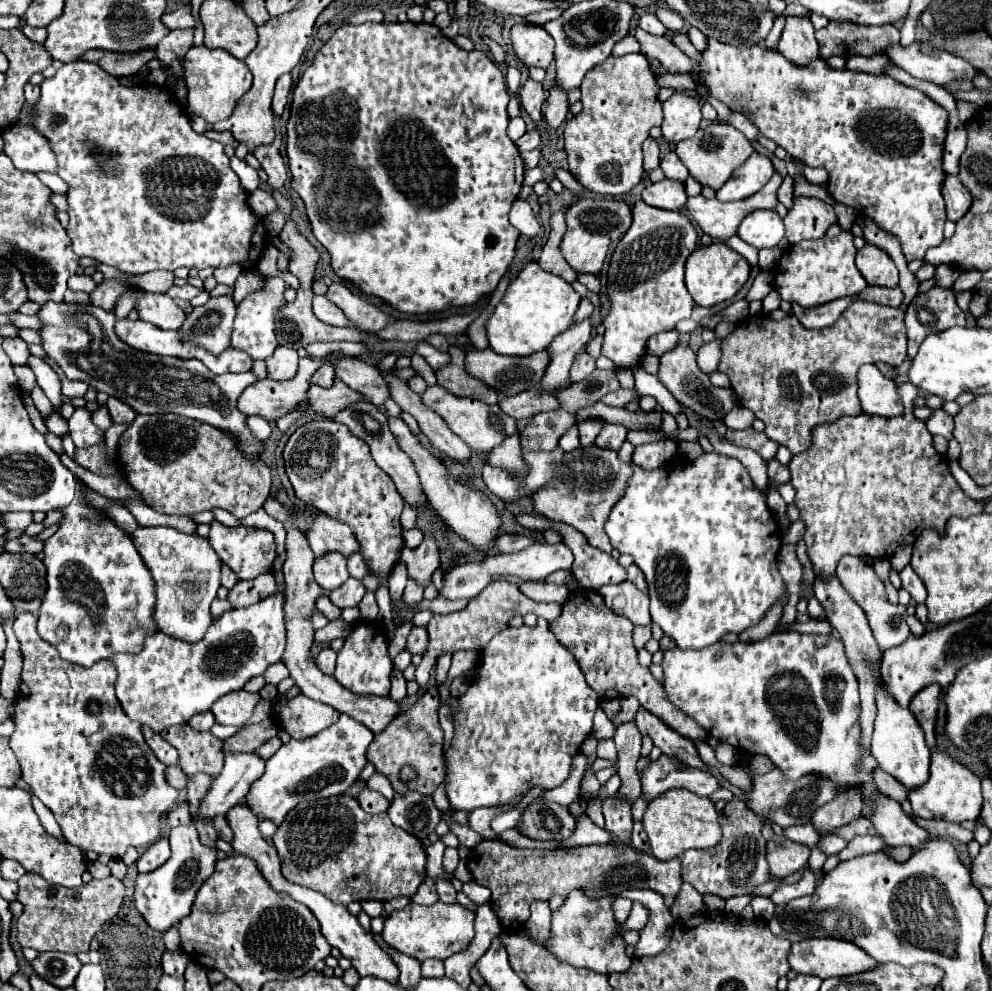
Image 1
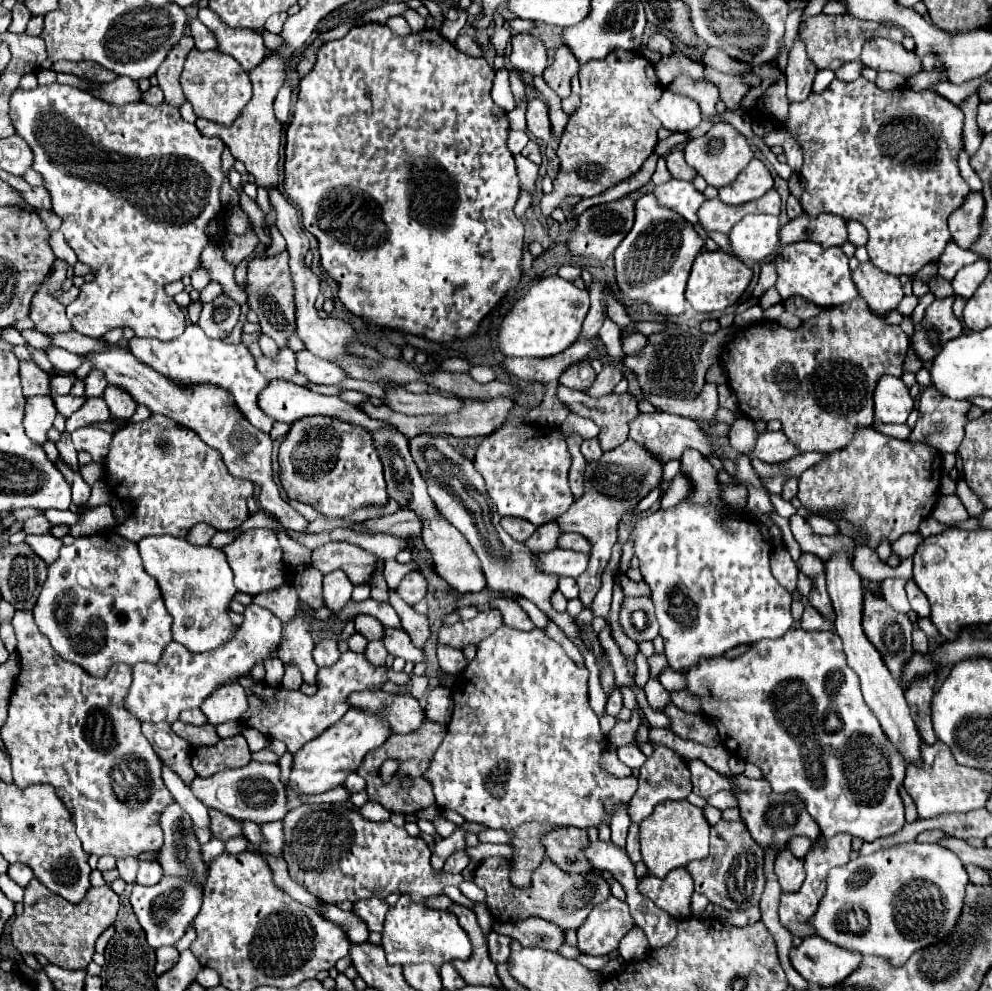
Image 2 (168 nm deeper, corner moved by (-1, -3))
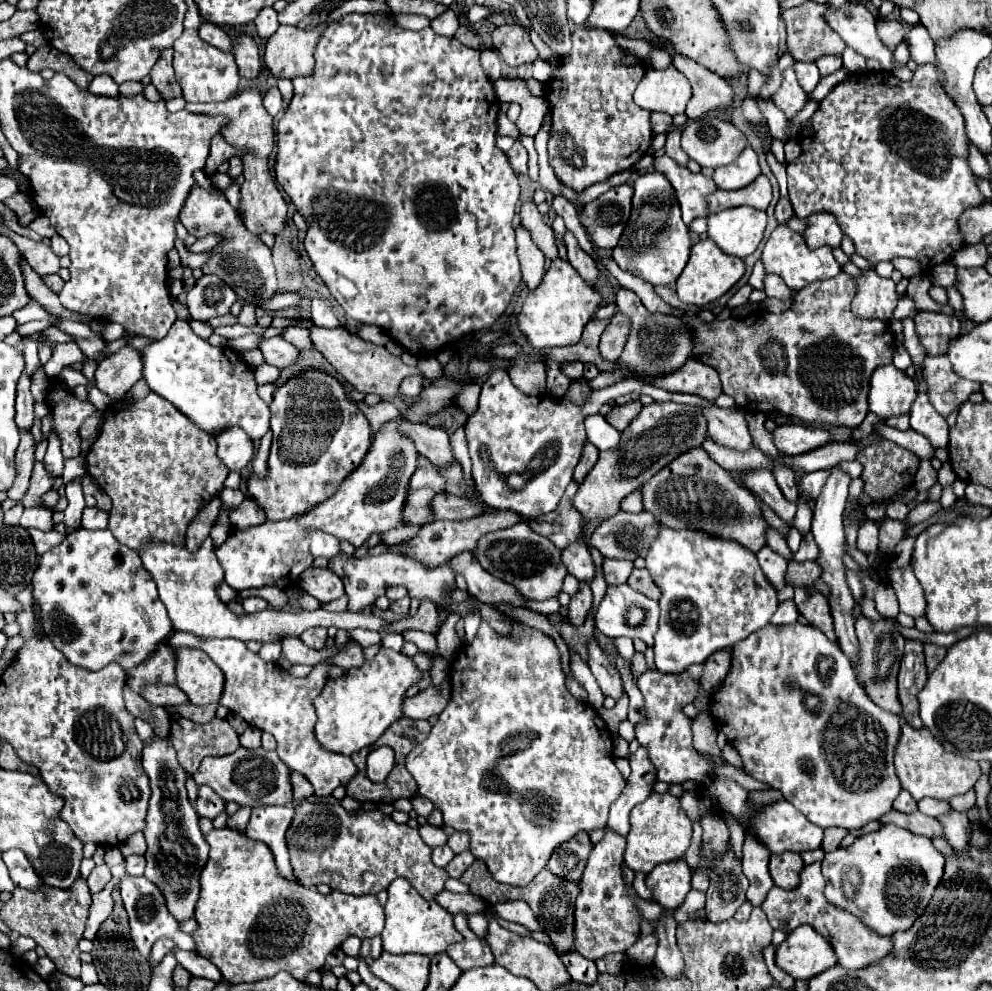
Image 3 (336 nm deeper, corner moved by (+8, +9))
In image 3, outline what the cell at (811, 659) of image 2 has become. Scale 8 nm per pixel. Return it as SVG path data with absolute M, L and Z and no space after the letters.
M798 621L792 623L792 625L772 625L770 623L764 629L758 629L756 633L748 635L744 641L736 643L734 649L732 649L730 671L728 671L726 679L722 681L722 685L712 695L710 715L714 717L718 729L728 737L728 743L734 749L738 749L738 753L744 761L744 771L748 775L752 775L754 779L764 781L774 789L780 789L788 803L792 803L800 813L804 813L810 823L814 823L822 829L826 829L826 827L842 827L842 829L848 829L848 831L862 829L866 823L876 821L884 813L888 813L892 809L894 799L898 797L898 793L902 789L900 781L894 773L894 753L896 753L896 745L900 741L900 717L880 709L864 693L864 687L856 679L856 671L854 671L850 659L844 657L844 653L840 653L838 645L834 641L830 641L820 629L816 629L812 625L802 625Z

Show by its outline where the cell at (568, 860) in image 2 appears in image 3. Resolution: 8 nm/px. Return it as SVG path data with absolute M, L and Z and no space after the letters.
M576 833L572 841L566 841L564 845L560 845L560 849L552 853L546 869L568 881L580 881L592 847L594 845L588 839L588 833Z

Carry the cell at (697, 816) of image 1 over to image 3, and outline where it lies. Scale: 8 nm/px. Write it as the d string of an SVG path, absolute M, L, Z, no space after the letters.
M652 793L644 803L636 805L630 815L630 833L628 833L628 845L624 853L624 863L632 871L650 873L656 865L664 861L682 859L686 849L692 841L692 821L680 807L680 799L670 793Z

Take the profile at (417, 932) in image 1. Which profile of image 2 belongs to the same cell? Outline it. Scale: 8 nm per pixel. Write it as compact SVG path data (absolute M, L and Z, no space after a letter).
M401 895L399 901L389 909L381 945L383 945L387 961L391 965L427 961L427 963L441 967L443 963L451 963L453 959L471 957L469 937L457 925L457 917L451 911L439 911L439 909L431 909L423 903L415 903L415 901L411 901L409 895Z

